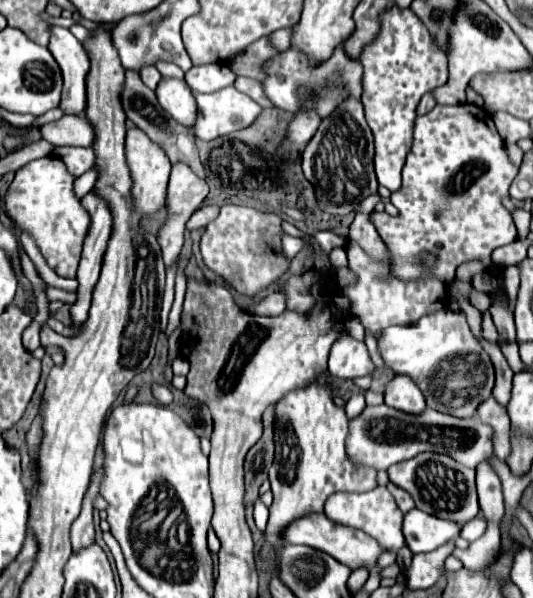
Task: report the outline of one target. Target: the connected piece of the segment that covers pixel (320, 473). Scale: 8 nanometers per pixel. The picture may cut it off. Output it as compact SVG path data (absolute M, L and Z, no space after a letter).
M318 374L314 380L316 386L306 386L302 390L292 390L284 394L276 406L274 406L274 464L270 468L270 484L274 492L274 502L270 506L270 520L266 526L266 546L264 556L270 550L278 550L282 546L282 530L294 520L310 512L322 512L324 502L334 492L368 492L376 488L376 472L364 470L364 466L356 468L352 462L348 462L348 456L344 454L344 442L348 436L348 418L344 408L338 408L332 400L332 386L328 382L328 374Z

